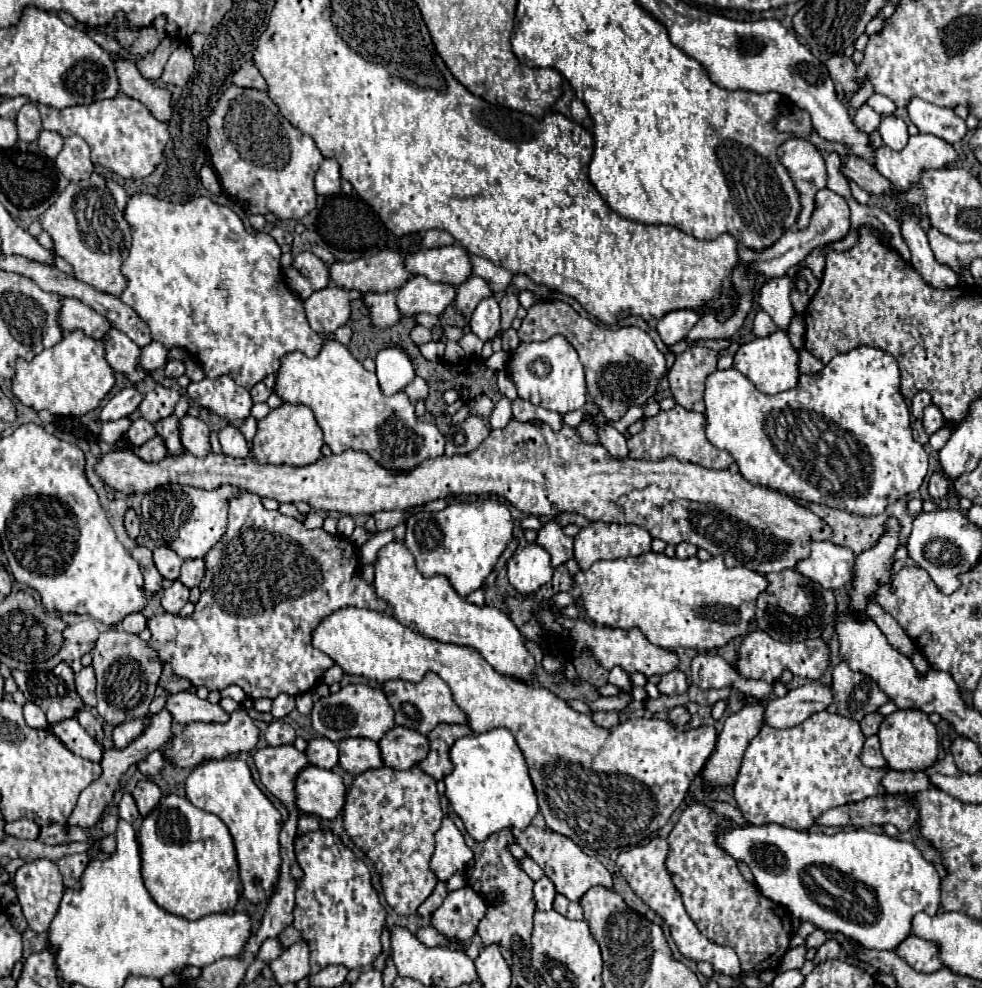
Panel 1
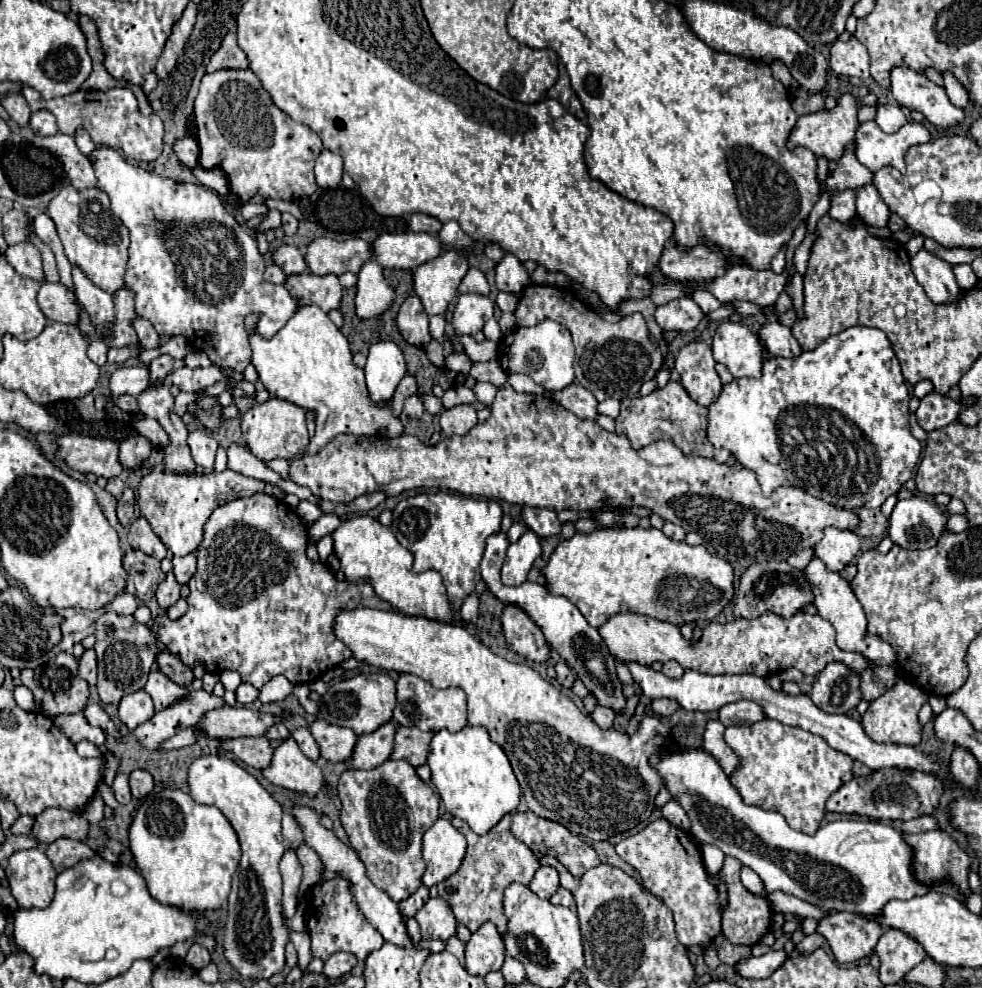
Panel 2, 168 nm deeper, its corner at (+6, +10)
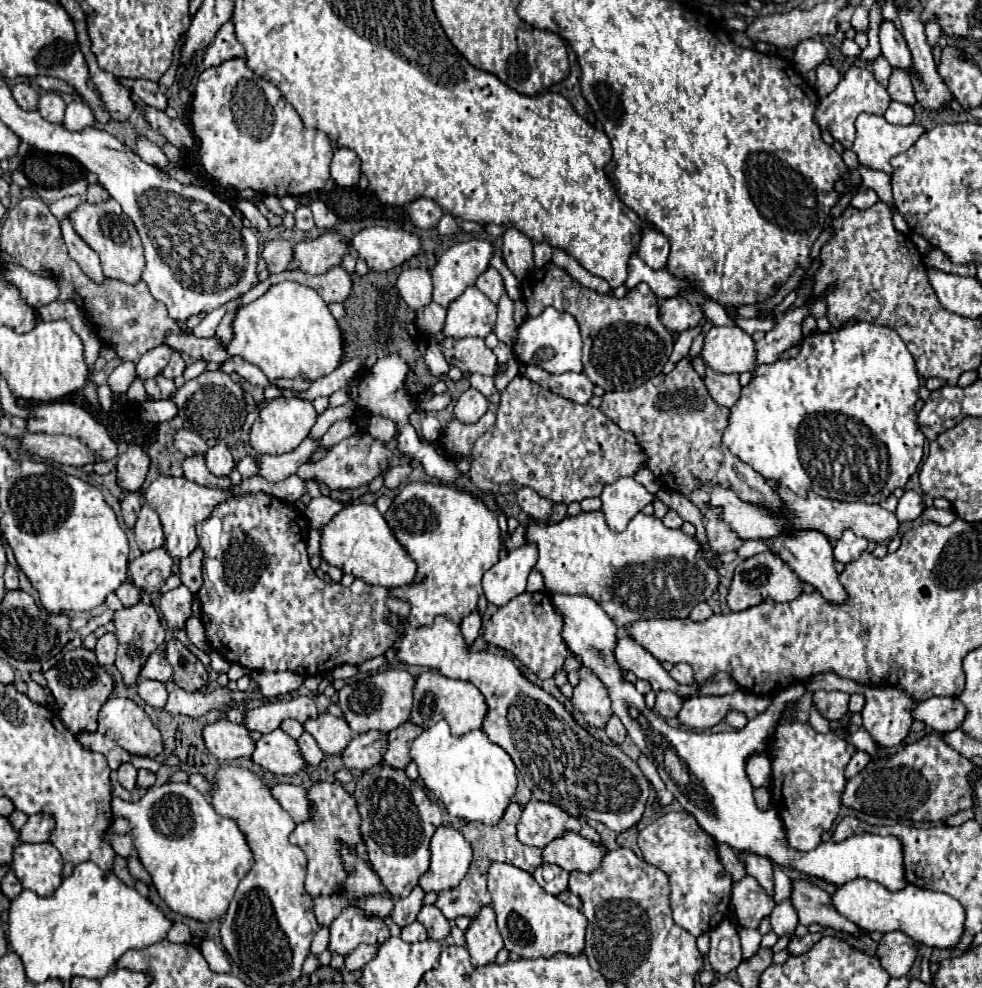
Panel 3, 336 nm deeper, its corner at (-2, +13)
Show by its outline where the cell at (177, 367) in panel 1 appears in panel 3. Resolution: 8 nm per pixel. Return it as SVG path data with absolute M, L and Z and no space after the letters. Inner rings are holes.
M176 351L176 353L172 353L172 357L170 357L170 363L164 367L164 371L162 371L162 375L164 377L168 377L168 379L174 379L174 377L178 377L178 375L182 375L182 371L184 371L184 361L182 361L182 357L180 357L180 353Z

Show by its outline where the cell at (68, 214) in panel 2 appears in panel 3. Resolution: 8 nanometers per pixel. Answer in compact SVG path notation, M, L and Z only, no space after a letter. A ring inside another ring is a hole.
M110 197L108 201L102 201L100 205L92 205L84 201L70 213L70 221L72 221L74 231L98 253L102 261L102 271L108 279L118 279L130 285L140 281L140 275L144 269L142 243L140 243L134 223L128 217L124 219L124 213L116 199Z

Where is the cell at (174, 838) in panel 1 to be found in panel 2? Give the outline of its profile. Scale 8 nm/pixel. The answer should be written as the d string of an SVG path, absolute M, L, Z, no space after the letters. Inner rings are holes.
M164 788L154 798L148 798L130 824L130 852L146 880L146 886L160 904L174 906L186 912L218 910L228 902L232 874L240 862L240 844L232 824L216 806L204 806L192 800L190 794L178 788Z

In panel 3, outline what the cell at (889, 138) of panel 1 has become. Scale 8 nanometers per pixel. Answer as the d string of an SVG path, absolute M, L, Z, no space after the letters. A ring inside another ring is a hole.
M892 101L884 113L886 121L892 123L892 125L910 125L914 121L914 111L910 105L904 105L904 103L896 103Z

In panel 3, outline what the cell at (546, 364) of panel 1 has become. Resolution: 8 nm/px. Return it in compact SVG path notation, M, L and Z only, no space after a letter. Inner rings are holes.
M554 307L544 309L538 317L528 317L520 329L514 343L514 355L524 365L538 365L548 373L580 373L582 371L582 337L576 319L570 313L556 311Z

